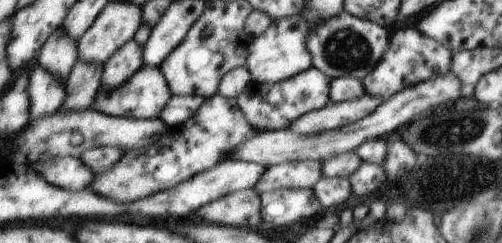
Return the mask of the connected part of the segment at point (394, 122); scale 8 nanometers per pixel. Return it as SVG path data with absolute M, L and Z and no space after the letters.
M446 72L443 76L434 77L425 82L417 83L415 86L408 86L400 90L397 94L385 99L379 106L370 112L366 117L352 122L351 124L326 131L319 131L315 134L304 135L294 131L292 128L278 131L264 131L262 135L256 134L243 141L230 157L230 160L240 160L245 162L256 162L265 165L267 169L276 164L286 162L299 162L306 160L322 161L324 158L332 158L338 154L354 152L362 142L374 138L386 138L388 135L396 133L399 129L407 125L414 115L418 117L424 111L436 109L440 105L448 107L450 101L456 99L461 93L461 82L457 76Z

